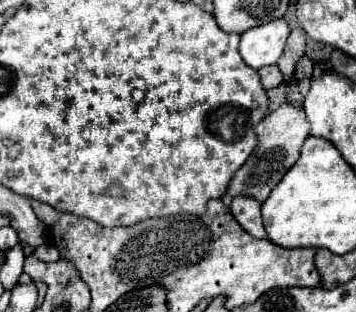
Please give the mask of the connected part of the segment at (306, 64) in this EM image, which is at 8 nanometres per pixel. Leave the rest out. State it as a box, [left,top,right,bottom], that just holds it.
[295,57,313,79]

